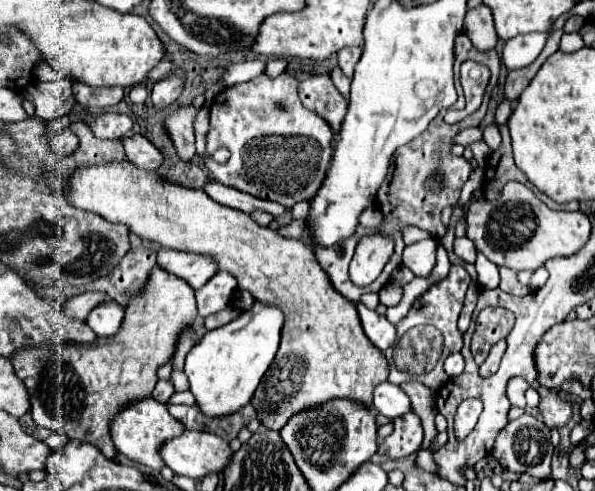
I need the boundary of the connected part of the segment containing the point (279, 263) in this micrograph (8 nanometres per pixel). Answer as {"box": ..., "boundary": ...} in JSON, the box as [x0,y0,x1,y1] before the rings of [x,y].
{"box":[67,163,389,431],"boundary":[[[109,163],[109,165],[95,165],[95,167],[89,167],[89,169],[83,169],[83,171],[77,171],[75,175],[71,175],[69,179],[69,185],[67,185],[67,199],[79,207],[79,209],[85,209],[85,211],[91,211],[91,213],[97,213],[105,219],[109,219],[111,223],[123,223],[129,227],[129,231],[137,233],[141,239],[147,239],[147,241],[153,241],[153,243],[159,243],[161,247],[173,247],[173,249],[179,249],[179,251],[193,251],[193,253],[201,253],[201,255],[211,255],[217,263],[219,263],[219,269],[231,273],[239,287],[249,291],[253,295],[255,301],[261,301],[261,303],[271,303],[275,307],[279,307],[285,315],[285,321],[283,321],[283,331],[281,331],[281,345],[279,345],[279,351],[271,363],[271,367],[267,369],[267,375],[263,377],[263,383],[257,387],[251,403],[253,407],[257,409],[259,413],[259,421],[267,427],[267,429],[273,429],[273,431],[279,431],[279,427],[283,427],[283,423],[287,423],[287,419],[307,407],[313,407],[313,405],[319,405],[327,399],[333,399],[333,397],[351,397],[355,401],[361,401],[365,405],[371,405],[373,403],[373,387],[379,385],[381,381],[387,381],[387,375],[389,375],[389,363],[385,359],[385,355],[367,339],[367,335],[363,333],[361,329],[361,323],[359,323],[359,315],[357,315],[357,307],[355,303],[351,303],[349,299],[337,295],[335,287],[331,287],[331,281],[327,279],[327,273],[319,267],[317,259],[315,259],[315,251],[309,243],[301,241],[301,239],[289,239],[289,237],[283,237],[279,235],[275,229],[271,227],[261,227],[257,225],[247,213],[243,211],[237,211],[237,209],[229,209],[229,207],[223,207],[219,203],[215,203],[211,197],[207,197],[207,193],[203,191],[197,191],[197,189],[189,189],[189,187],[181,187],[181,185],[173,185],[173,183],[167,183],[163,181],[161,177],[157,177],[155,171],[145,171],[145,169],[137,169],[135,165],[131,163]]]}

